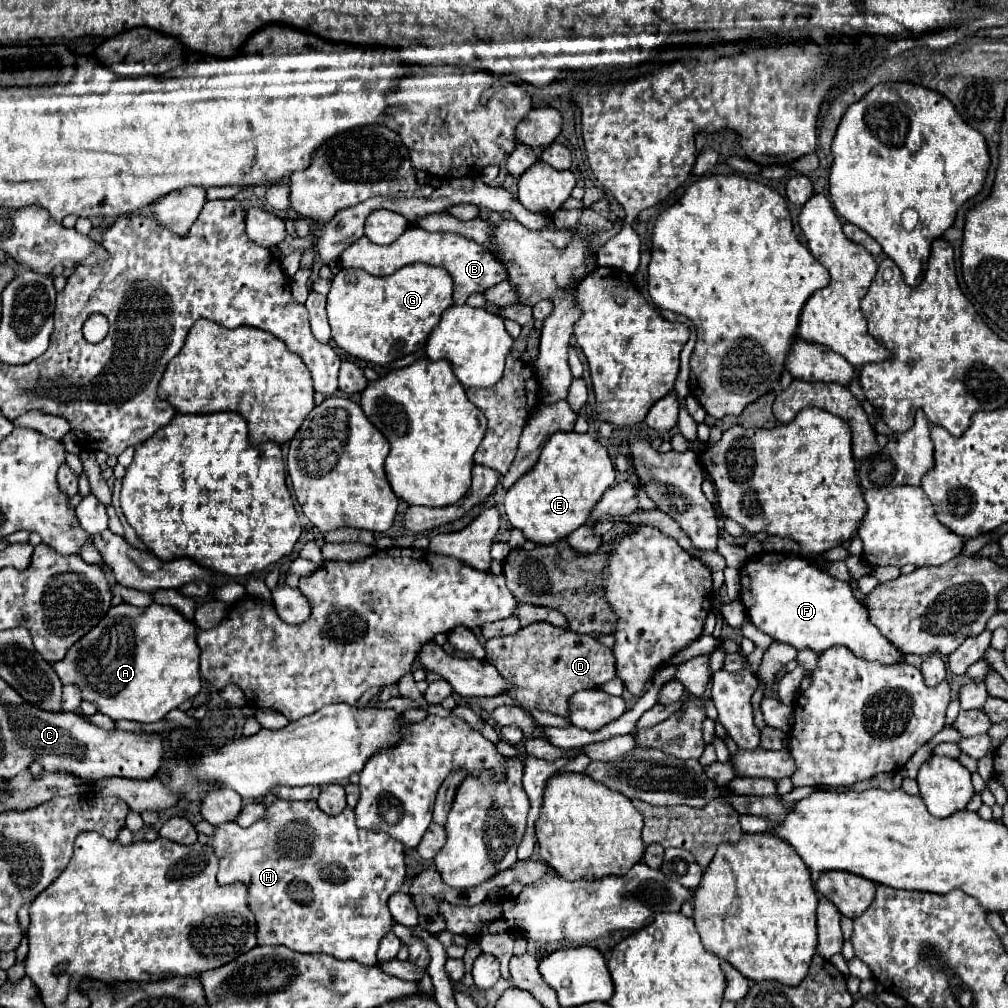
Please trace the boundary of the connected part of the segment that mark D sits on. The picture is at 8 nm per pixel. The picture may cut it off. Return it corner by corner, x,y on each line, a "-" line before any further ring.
535,622
521,628
513,636
491,638
485,644
487,656
501,676
515,682
515,690
509,690
509,696
517,698
523,706
539,708
567,718
567,700
579,690
599,688
601,684
615,678
615,662
611,648
603,646
593,636
569,632
547,622

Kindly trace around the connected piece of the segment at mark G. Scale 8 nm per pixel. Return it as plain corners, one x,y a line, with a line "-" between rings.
409,264
391,276
371,276
365,270
341,270
327,294
327,314
335,344
365,362
389,364
419,350
441,314
453,304
453,278
447,270

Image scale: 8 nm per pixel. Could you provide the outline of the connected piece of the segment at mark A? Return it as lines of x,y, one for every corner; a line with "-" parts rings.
127,602
113,606
105,618
85,634
69,652
63,662
53,664
57,676
63,684
77,684
81,688
83,700
89,700
97,710
113,720
137,720
137,722
157,722
169,710
179,708
185,700
195,698
201,688
199,676
199,646
195,640
197,626
187,622
175,608
151,604
147,608
137,608

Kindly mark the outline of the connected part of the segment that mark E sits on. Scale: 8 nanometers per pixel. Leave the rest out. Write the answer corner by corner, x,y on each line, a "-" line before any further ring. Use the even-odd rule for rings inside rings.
555,432
545,448
541,450
539,462
533,466
531,472
527,472
519,482
505,494
505,512
513,528
521,530
523,536
535,544
553,544
561,538
567,538
573,530
583,526
589,520
591,510
599,502
601,494
611,488
615,482
615,466
607,454
607,448
601,446
597,440
593,440
589,434
577,434
577,432

